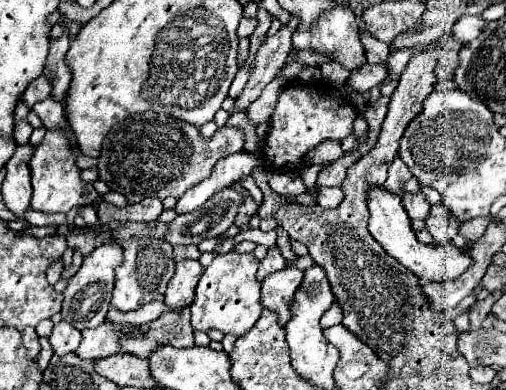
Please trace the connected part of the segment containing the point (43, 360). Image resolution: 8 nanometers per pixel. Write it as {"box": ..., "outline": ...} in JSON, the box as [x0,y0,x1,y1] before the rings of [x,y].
{"box":[36,338,53,373],"outline":[[[41,338],[41,340],[39,340],[39,344],[41,346],[41,352],[36,360],[39,370],[43,373],[49,365],[50,359],[53,355],[53,350],[51,350],[51,346],[49,346],[49,340],[47,340],[47,338]]]}

